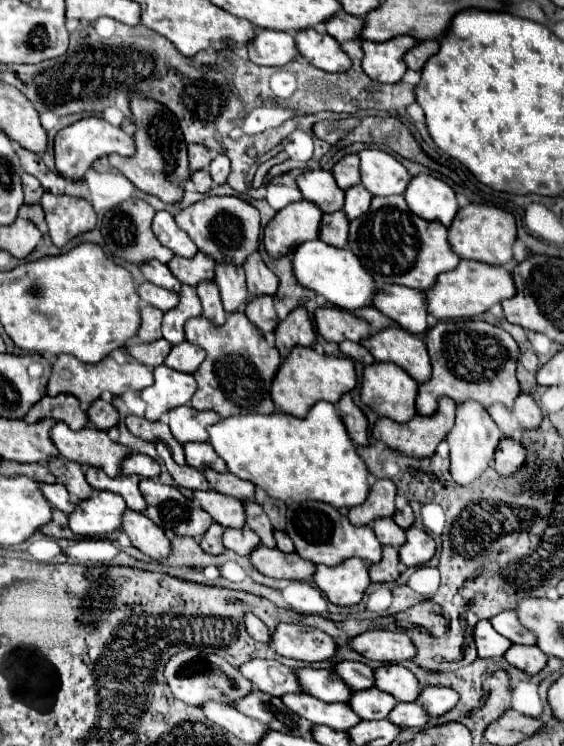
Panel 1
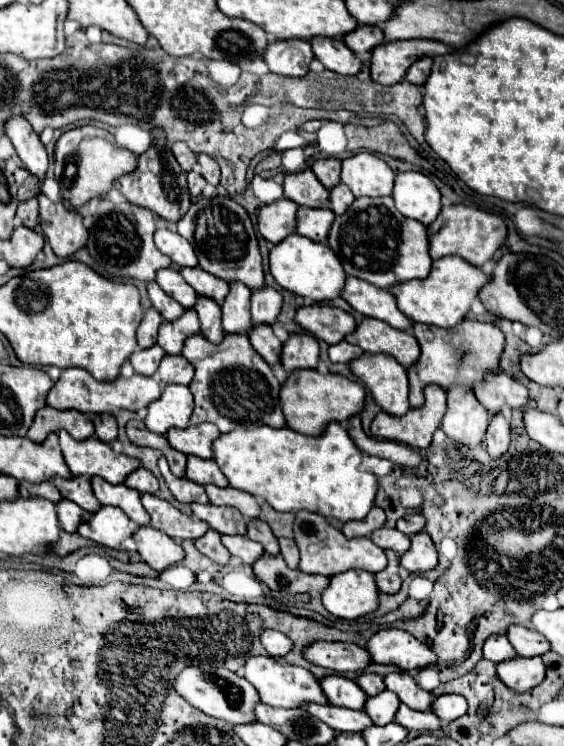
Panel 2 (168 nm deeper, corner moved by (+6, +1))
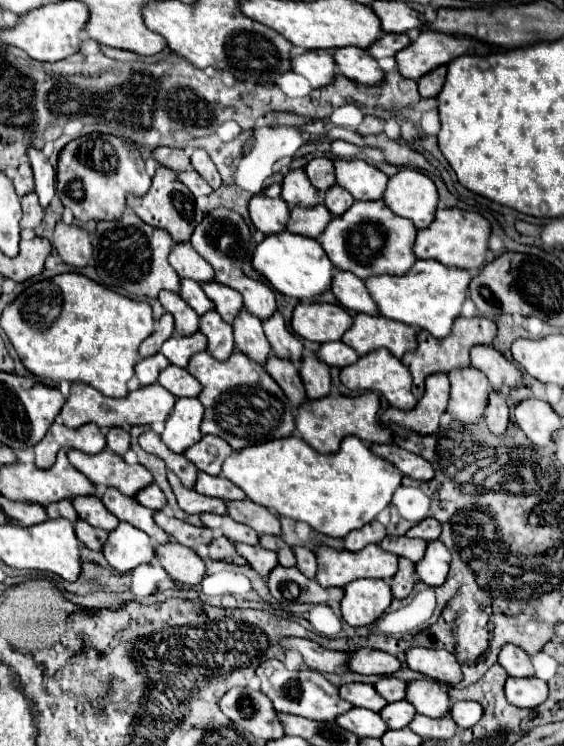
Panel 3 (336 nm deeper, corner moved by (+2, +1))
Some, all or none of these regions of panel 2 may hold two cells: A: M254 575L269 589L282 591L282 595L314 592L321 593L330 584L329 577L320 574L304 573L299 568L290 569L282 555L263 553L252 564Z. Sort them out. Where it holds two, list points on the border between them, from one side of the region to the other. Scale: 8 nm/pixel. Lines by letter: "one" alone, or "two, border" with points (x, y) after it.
A: one

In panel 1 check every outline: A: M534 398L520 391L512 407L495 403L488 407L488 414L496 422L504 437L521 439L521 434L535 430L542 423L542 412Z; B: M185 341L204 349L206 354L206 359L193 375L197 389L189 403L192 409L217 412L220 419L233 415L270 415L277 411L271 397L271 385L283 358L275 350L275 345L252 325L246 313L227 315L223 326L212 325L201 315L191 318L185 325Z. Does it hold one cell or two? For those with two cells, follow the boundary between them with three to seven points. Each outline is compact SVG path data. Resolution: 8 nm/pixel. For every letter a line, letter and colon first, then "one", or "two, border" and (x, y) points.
A: one
B: one

